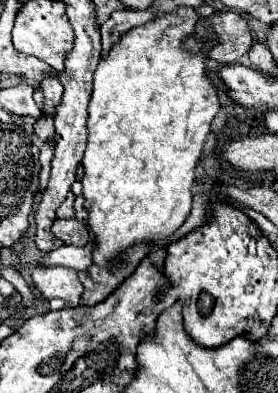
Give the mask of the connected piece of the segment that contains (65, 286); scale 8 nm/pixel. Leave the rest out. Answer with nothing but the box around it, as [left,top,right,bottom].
[32,268,82,308]

